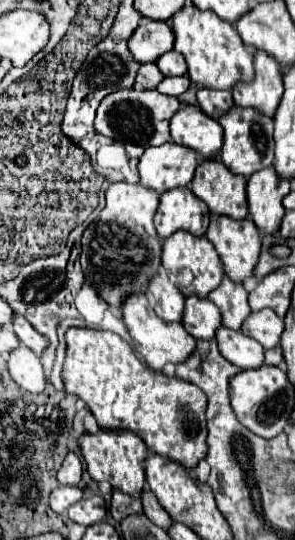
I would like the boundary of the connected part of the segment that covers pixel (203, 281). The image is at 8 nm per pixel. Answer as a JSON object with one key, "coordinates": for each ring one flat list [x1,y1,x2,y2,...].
{"coordinates":[[176,231,170,239,162,243,162,267,166,269,170,281,184,293,184,295,198,295,206,297,212,289,218,287,222,281,222,263,218,263,218,253,214,251,212,243,202,235,202,239,194,239,194,235,186,231]]}

